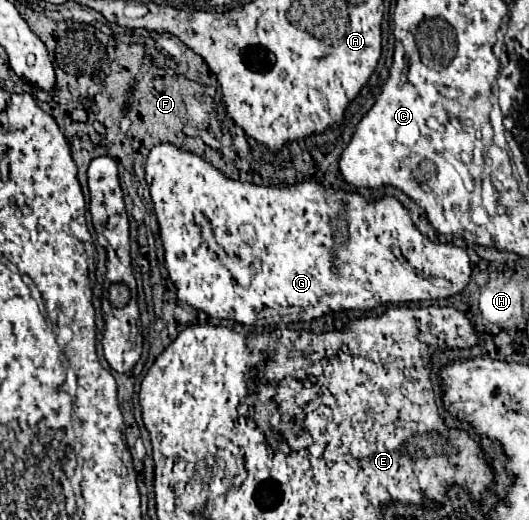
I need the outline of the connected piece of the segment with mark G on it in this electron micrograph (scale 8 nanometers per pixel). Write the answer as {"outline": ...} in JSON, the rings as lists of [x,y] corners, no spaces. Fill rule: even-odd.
{"outline":[[[161,143],[157,147],[151,149],[147,163],[145,163],[145,179],[151,191],[151,199],[153,199],[153,207],[155,207],[155,217],[159,223],[159,231],[161,231],[161,245],[165,249],[165,269],[169,273],[169,279],[173,281],[175,289],[177,289],[177,299],[193,309],[205,311],[209,317],[215,319],[227,319],[227,321],[235,321],[241,325],[261,325],[277,326],[279,324],[288,325],[295,321],[305,323],[305,321],[315,321],[321,319],[325,315],[337,315],[341,311],[371,311],[379,305],[389,305],[389,303],[409,303],[409,301],[439,301],[439,299],[447,299],[451,295],[461,293],[467,283],[471,280],[472,266],[465,249],[455,247],[455,245],[441,245],[441,243],[433,243],[427,237],[423,237],[417,227],[411,223],[409,211],[393,197],[381,197],[377,203],[369,203],[365,201],[359,193],[345,193],[345,191],[331,191],[325,189],[319,183],[301,183],[295,187],[261,187],[261,185],[251,185],[251,183],[241,183],[241,181],[231,181],[227,179],[221,171],[217,171],[213,165],[209,165],[205,159],[185,151],[185,149],[177,149],[169,143]],[[201,213],[213,229],[213,237],[217,241],[217,245],[225,251],[225,255],[233,257],[235,261],[239,261],[239,265],[251,269],[251,281],[247,287],[239,287],[239,283],[235,279],[231,279],[227,267],[223,265],[223,261],[219,259],[217,253],[213,253],[205,241],[199,235],[199,229],[193,221],[193,215]],[[245,227],[251,227],[251,233],[245,231]]]}

